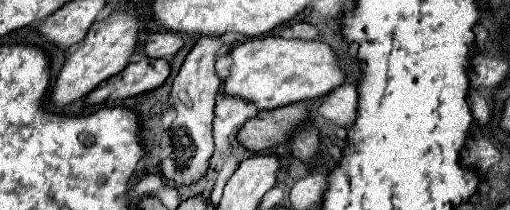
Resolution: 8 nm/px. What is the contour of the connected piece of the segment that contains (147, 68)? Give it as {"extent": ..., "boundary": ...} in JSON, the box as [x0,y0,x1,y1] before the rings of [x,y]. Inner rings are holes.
{"extent":[84,57,170,105],"boundary":[[[144,57],[138,63],[130,63],[112,79],[100,83],[100,87],[88,93],[84,105],[100,105],[106,101],[118,101],[146,91],[154,91],[164,83],[168,73],[170,73],[168,61]]]}

